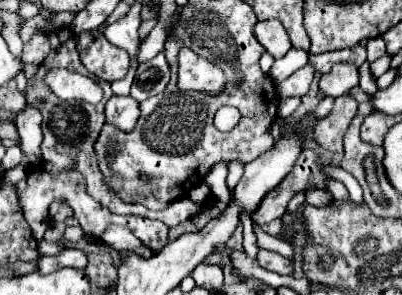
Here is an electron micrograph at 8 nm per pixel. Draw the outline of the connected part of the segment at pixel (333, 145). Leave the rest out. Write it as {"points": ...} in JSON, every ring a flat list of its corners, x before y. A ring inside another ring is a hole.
{"points":[[349,94,335,98,331,114,317,120,313,128,313,140,329,152,343,152,343,136,355,112,357,112,357,102]]}

